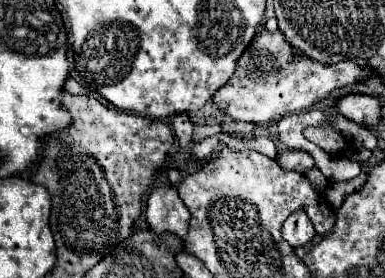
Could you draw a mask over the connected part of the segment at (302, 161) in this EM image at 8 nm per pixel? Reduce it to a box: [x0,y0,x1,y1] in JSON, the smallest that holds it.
[277,150,315,174]

